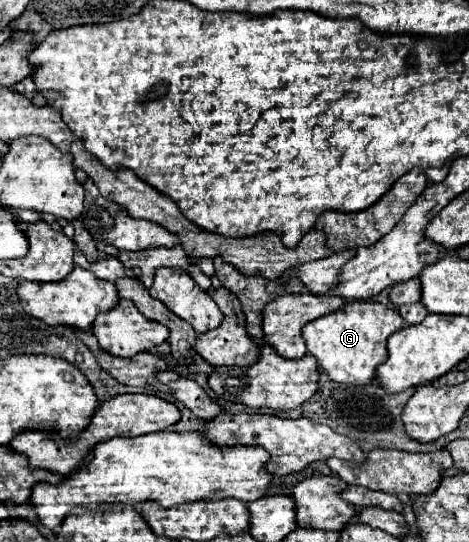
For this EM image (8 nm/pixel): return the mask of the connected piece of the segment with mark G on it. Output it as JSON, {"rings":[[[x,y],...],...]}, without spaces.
{"rings":[[[345,303],[339,311],[333,311],[303,327],[303,339],[307,353],[317,359],[317,365],[335,383],[361,385],[373,383],[375,369],[387,359],[387,337],[405,327],[405,321],[393,307],[381,303]]]}

